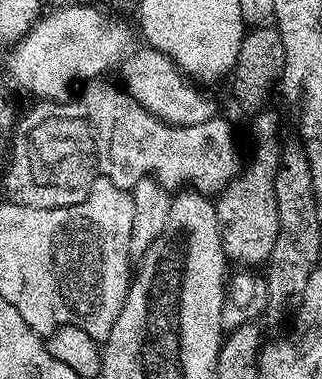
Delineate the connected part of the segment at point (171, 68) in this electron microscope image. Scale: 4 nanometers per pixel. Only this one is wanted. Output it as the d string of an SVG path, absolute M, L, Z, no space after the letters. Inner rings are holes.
M150 48L135 50L123 62L123 79L121 85L141 108L149 111L154 118L168 122L170 126L192 126L205 124L213 117L211 102L202 94L198 85L192 84L182 70L166 54ZM191 85L191 86L190 86ZM199 89L199 90L198 90Z

